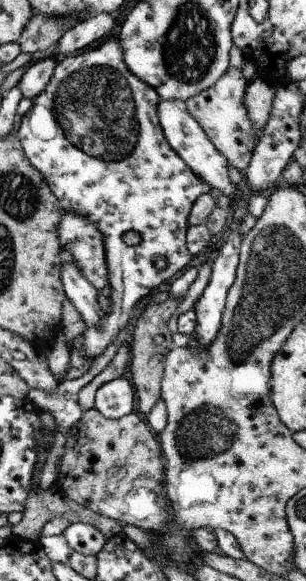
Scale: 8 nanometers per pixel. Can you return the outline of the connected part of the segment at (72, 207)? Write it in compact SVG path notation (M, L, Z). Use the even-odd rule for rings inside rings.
M113 36L84 51L56 60L44 90L31 101L28 112L18 118L16 130L23 153L42 175L61 212L72 211L86 217L103 236L110 311L98 327L87 328L82 333L85 355L92 362L130 320L134 304L150 294L152 288L188 266L191 254L185 245L185 234L190 225L187 222L189 210L202 193L215 192L190 172L166 142L157 117L160 98L151 86L126 68L123 50ZM128 230L138 234L138 244L128 246L122 241L122 234Z

